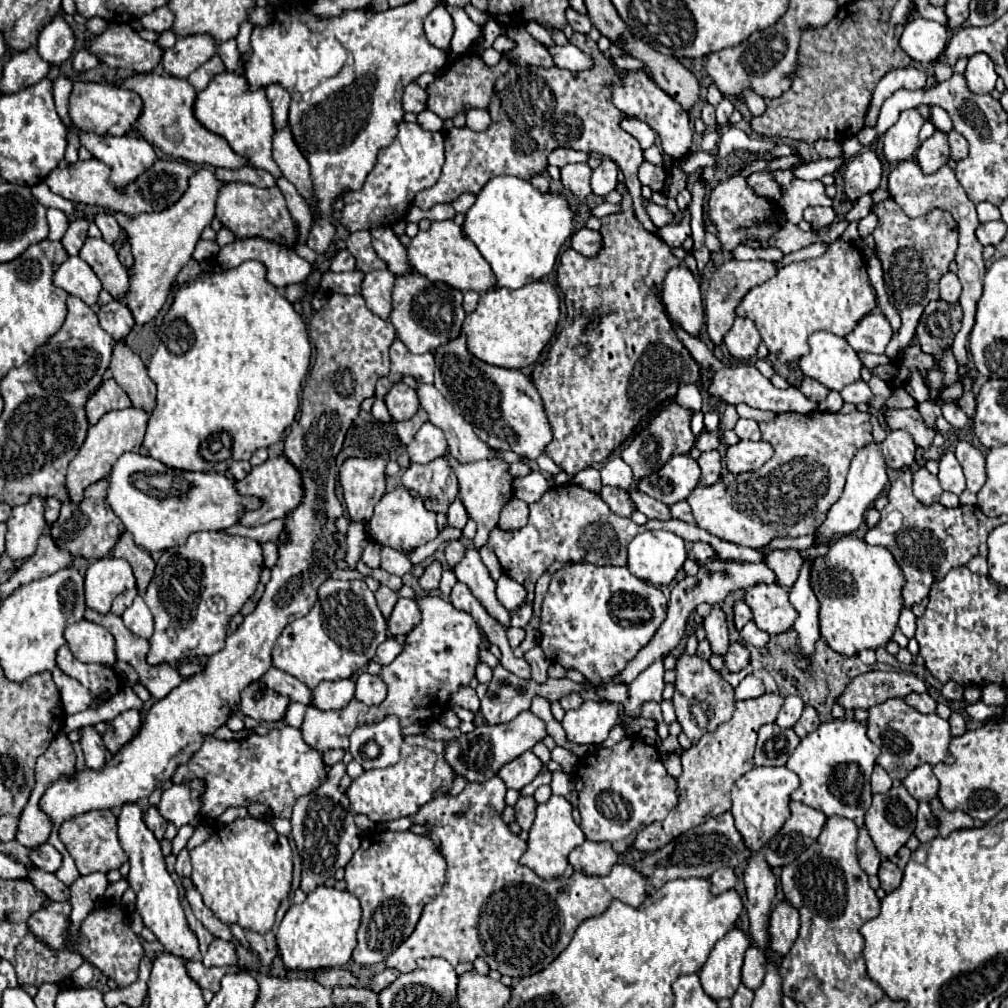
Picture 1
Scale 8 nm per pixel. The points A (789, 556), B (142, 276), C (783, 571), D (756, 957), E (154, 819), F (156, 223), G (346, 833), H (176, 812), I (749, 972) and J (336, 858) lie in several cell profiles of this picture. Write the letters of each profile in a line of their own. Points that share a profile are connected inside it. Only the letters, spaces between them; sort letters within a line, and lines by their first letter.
A C
B F
D I
E
G J
H

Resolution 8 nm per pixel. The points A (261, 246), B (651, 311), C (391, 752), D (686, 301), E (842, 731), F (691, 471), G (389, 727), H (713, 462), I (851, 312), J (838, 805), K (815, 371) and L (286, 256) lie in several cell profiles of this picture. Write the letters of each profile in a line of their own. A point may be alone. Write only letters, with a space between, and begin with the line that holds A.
A L
B
C G
D
E J
F
H
I
K

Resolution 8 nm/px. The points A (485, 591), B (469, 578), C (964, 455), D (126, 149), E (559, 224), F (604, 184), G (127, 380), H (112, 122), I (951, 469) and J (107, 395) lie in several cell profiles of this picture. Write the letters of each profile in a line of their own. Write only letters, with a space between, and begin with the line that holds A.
A B
C
D
E
F
G
H
I
J

